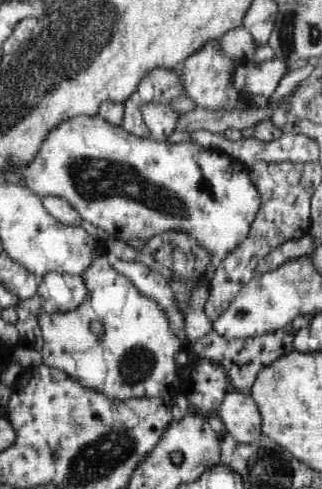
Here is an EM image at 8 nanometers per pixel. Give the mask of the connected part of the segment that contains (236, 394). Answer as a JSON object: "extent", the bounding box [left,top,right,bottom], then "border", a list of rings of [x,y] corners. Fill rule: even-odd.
{"extent":[219,390,263,444],"border":[[[233,390],[229,393],[223,399],[219,419],[238,443],[258,444],[263,439],[262,415],[249,392]]]}

